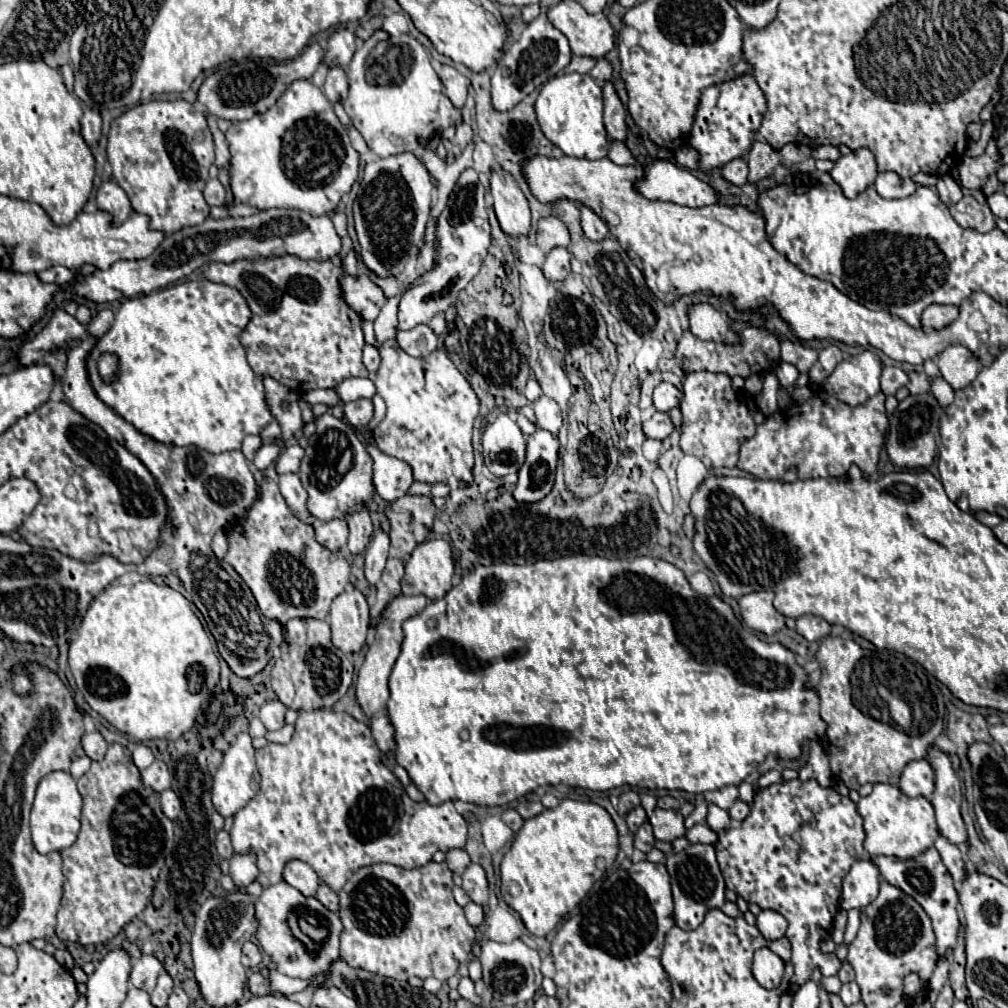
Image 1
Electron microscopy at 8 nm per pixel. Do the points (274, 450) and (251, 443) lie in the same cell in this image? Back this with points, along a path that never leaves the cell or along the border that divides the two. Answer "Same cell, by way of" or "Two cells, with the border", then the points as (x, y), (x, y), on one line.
Two cells, with the border (251, 463), (254, 461), (255, 455), (257, 454), (257, 451), (261, 448), (261, 445), (263, 443)

